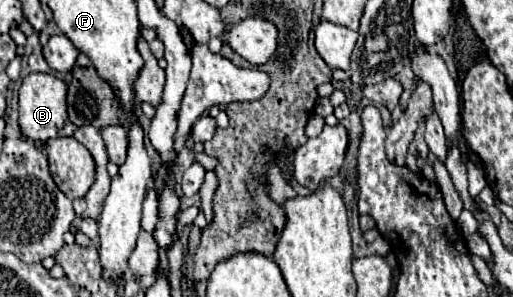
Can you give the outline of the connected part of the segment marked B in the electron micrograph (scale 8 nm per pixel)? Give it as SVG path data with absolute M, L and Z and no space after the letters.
M31 73L23 79L23 85L19 89L19 125L21 133L31 141L49 141L51 137L59 135L59 129L63 127L67 119L67 85L57 79L55 75L45 73Z

